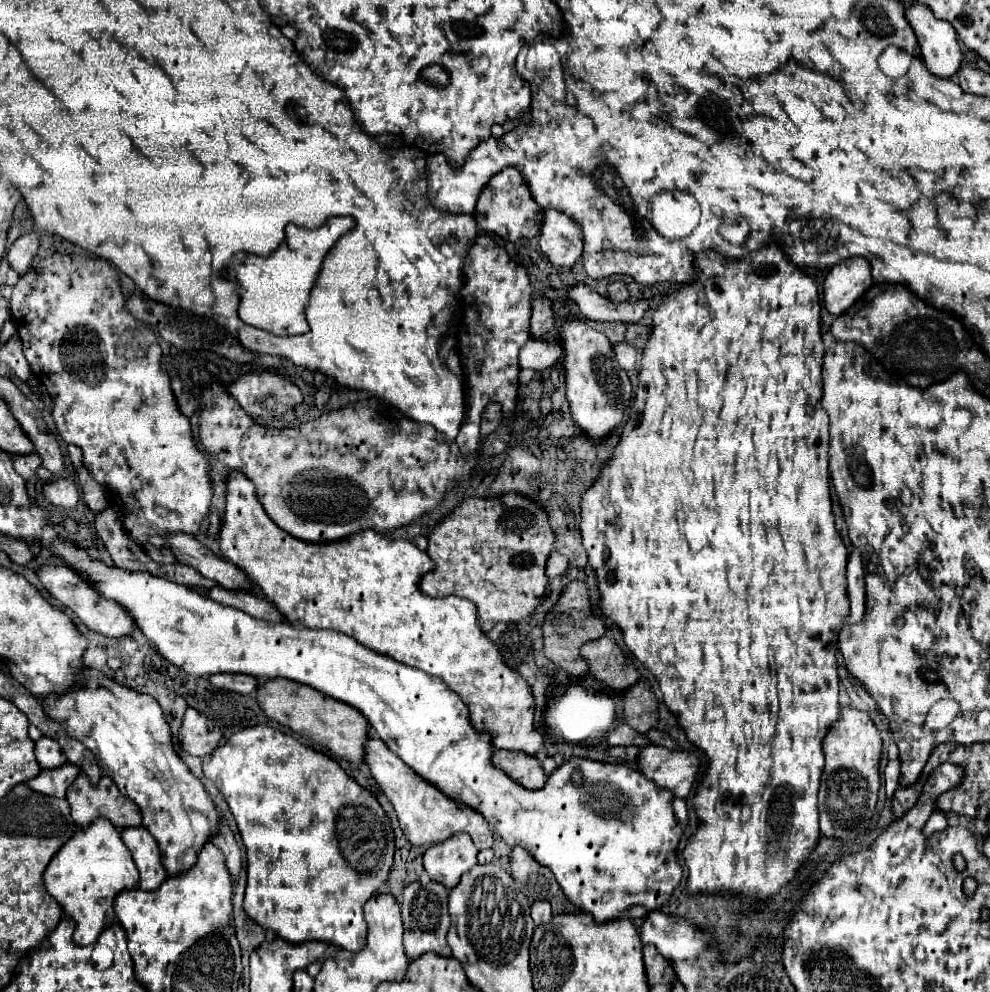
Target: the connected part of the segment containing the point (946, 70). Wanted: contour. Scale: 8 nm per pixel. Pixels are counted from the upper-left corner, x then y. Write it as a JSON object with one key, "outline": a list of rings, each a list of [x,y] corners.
{"outline":[[[920,4],[908,6],[906,18],[916,32],[926,68],[940,78],[956,76],[962,66],[962,50],[952,24],[936,20],[930,8]]]}

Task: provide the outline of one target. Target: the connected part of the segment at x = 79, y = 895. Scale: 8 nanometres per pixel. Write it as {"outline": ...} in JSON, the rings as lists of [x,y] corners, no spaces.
{"outline":[[[96,818],[84,830],[78,830],[50,860],[44,872],[48,894],[62,906],[64,914],[76,922],[72,940],[76,944],[94,944],[108,924],[116,922],[114,898],[124,890],[138,888],[138,872],[134,860],[120,840],[120,832],[112,822]]]}

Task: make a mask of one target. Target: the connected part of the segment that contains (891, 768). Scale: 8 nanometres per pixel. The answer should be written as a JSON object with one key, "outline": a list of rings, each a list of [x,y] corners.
{"outline":[[[888,760],[884,770],[884,786],[888,796],[892,796],[894,790],[898,788],[898,778],[900,778],[900,760]]]}

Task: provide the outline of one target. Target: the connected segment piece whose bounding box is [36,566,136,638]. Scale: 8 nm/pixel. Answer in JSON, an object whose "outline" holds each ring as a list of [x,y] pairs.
{"outline":[[[42,566],[36,572],[38,572],[44,588],[56,600],[60,600],[66,608],[70,608],[90,630],[100,632],[100,634],[110,636],[110,638],[128,636],[136,630],[136,622],[128,616],[128,612],[124,612],[124,608],[120,608],[120,604],[116,604],[114,600],[100,598],[96,588],[92,588],[92,584],[88,584],[88,580],[84,580],[78,572],[72,572],[72,568],[68,568],[68,566]]]}

